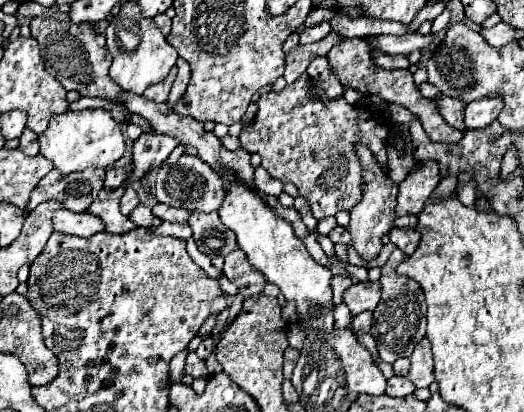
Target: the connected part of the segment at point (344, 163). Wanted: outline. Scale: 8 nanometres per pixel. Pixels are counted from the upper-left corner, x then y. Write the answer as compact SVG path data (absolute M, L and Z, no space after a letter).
M306 75L298 77L282 91L262 93L258 99L256 121L250 129L242 131L242 149L260 153L262 167L280 181L290 181L298 187L298 193L308 201L316 219L336 215L338 211L350 211L364 191L362 167L356 153L356 145L368 147L378 165L388 169L386 139L390 127L376 107L348 105L346 99L316 99L314 81Z

